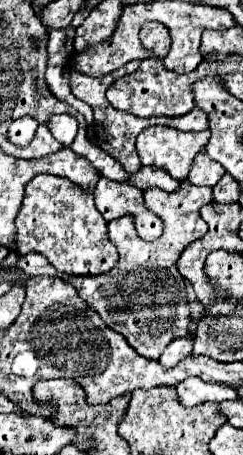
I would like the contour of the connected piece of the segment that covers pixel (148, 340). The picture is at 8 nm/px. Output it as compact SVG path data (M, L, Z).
M184 180L176 192L164 192L160 188L144 190L144 202L146 208L164 222L164 234L158 240L142 240L136 234L132 216L122 216L108 224L108 236L116 242L120 254L118 266L100 276L64 274L64 280L76 284L82 300L94 308L110 328L122 334L140 356L158 360L172 338L188 334L190 310L186 300L186 282L176 268L176 260L186 246L208 232L198 210L212 202L212 188L190 186L190 182Z

